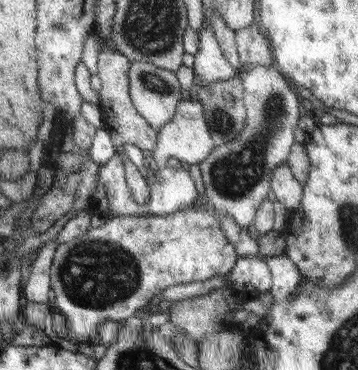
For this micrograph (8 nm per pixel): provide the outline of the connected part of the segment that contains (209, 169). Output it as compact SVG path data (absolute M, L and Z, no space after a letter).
M261 65L239 66L239 76L245 87L246 124L232 141L225 144L217 144L210 157L199 164L205 187L205 194L209 203L213 205L214 211L223 215L229 215L239 227L247 230L254 224L255 213L259 205L267 200L267 194L271 190L271 174L277 166L285 165L290 156L290 150L295 144L293 130L299 124L299 96L285 80L281 71L277 72L274 65L269 67Z

